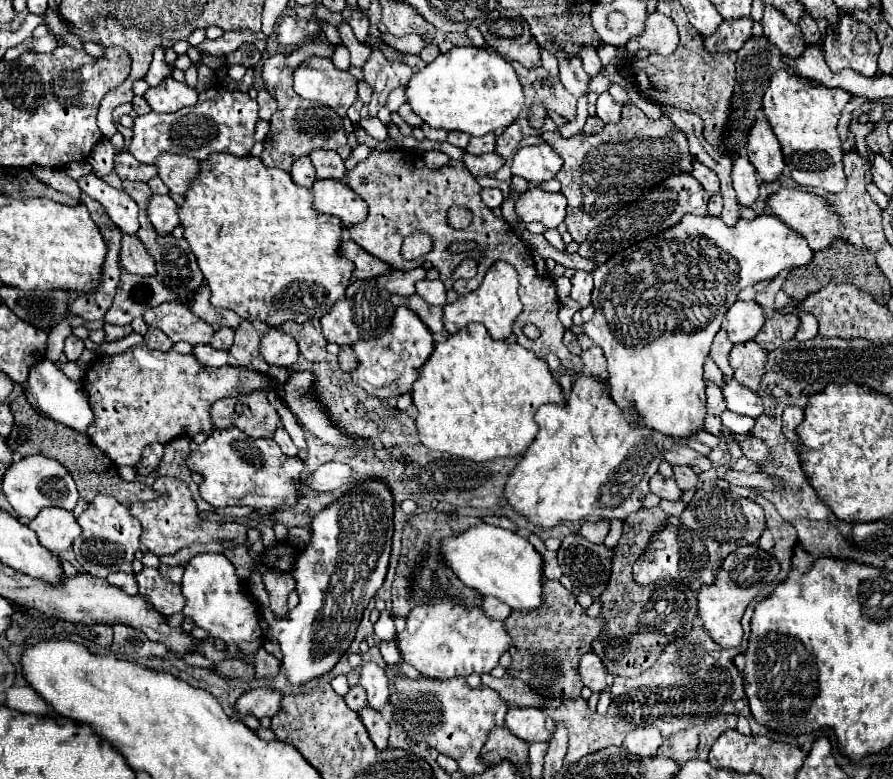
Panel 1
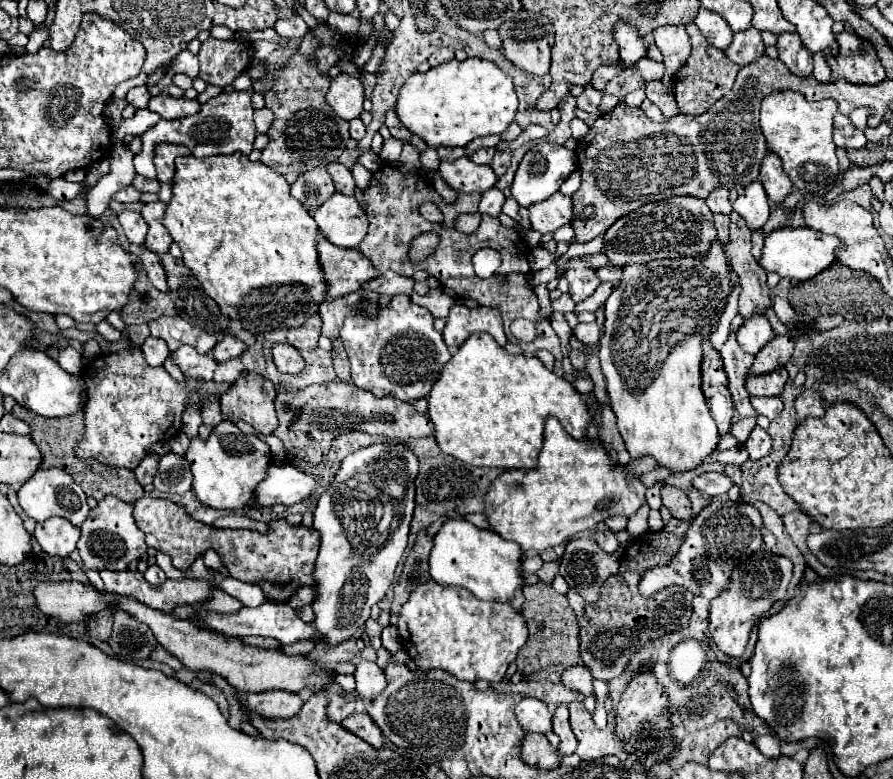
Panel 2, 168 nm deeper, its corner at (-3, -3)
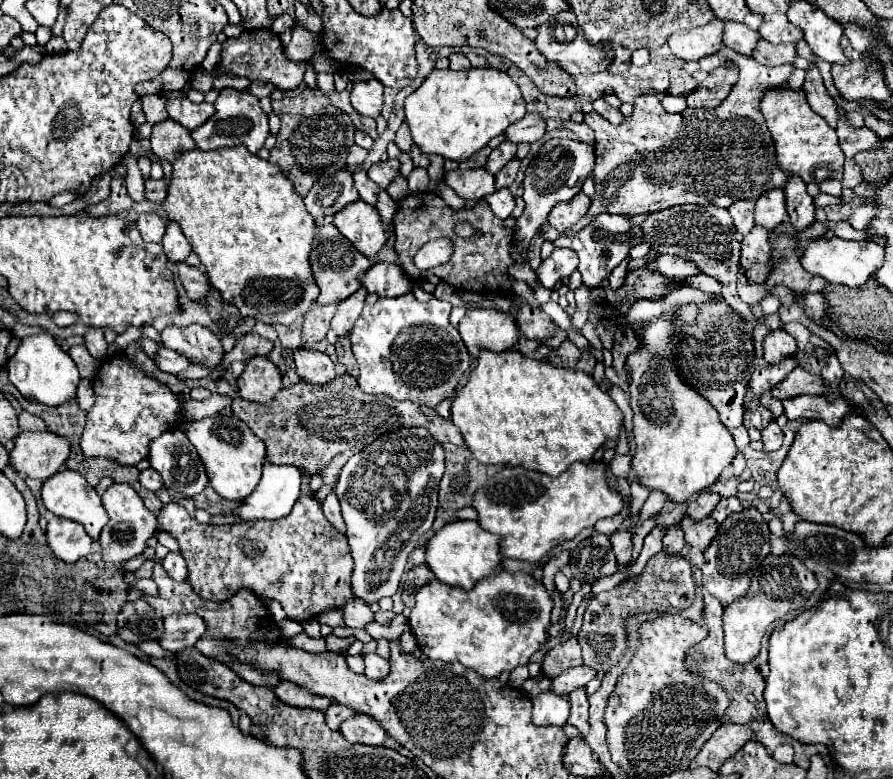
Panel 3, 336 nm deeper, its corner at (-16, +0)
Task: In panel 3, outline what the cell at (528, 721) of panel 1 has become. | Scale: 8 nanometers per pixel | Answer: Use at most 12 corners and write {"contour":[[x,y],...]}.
{"contour":[[552,691],[532,697],[536,725],[566,725],[570,703]]}

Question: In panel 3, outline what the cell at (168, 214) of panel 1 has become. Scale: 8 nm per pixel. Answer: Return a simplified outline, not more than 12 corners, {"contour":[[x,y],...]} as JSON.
{"contour":[[166,219],[162,247],[172,263],[192,251],[176,221]]}

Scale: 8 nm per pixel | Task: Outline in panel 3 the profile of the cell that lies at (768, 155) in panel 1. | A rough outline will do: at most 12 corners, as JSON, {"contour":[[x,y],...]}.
{"contour":[[788,175],[786,207],[796,231],[814,223],[814,201],[800,177]]}

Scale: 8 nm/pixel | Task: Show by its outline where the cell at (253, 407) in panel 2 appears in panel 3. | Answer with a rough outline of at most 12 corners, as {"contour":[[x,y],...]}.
{"contour":[[252,357],[238,379],[244,401],[272,403],[284,389],[268,357]]}

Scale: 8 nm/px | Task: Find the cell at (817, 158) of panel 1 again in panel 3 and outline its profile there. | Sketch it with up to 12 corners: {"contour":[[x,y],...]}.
{"contour":[[768,91],[760,111],[778,165],[840,195],[844,153],[804,91]]}

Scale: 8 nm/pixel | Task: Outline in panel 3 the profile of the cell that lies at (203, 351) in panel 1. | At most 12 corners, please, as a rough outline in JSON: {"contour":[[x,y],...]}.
{"contour":[[166,347],[156,363],[162,371],[178,375],[192,365],[184,355]]}

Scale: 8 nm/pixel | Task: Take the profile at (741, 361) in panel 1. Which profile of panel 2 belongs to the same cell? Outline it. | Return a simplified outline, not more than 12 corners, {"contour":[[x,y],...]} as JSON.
{"contour":[[785,368],[747,378],[751,396],[777,396],[789,380]]}

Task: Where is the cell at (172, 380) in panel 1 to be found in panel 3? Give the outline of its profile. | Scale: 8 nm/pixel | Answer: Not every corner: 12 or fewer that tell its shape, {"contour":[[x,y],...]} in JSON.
{"contour":[[126,355],[102,361],[86,457],[148,459],[182,403]]}

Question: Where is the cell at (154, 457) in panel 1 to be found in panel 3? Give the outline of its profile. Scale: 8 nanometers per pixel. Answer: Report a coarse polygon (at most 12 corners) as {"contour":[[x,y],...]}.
{"contour":[[152,467],[140,473],[140,483],[150,491],[162,487],[160,475]]}

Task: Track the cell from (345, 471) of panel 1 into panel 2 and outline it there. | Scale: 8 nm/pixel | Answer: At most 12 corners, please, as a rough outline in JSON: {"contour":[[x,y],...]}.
{"contour":[[271,464],[247,508],[291,506],[317,488],[317,478]]}

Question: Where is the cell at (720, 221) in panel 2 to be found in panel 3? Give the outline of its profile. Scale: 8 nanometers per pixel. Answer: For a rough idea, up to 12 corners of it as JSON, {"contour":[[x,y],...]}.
{"contour":[[754,227],[742,239],[746,279],[764,283],[772,263],[768,231]]}

